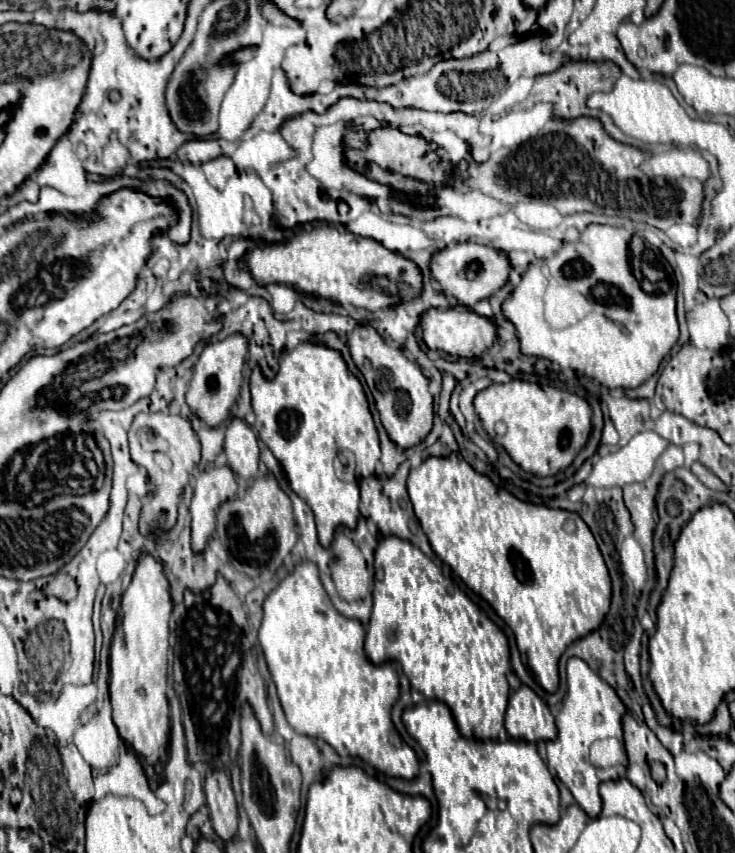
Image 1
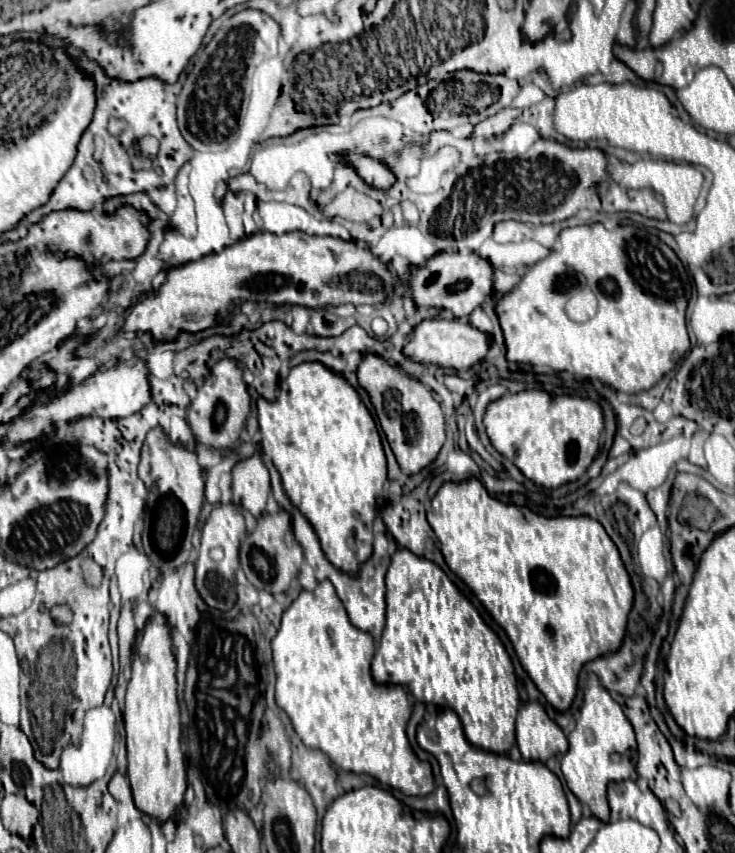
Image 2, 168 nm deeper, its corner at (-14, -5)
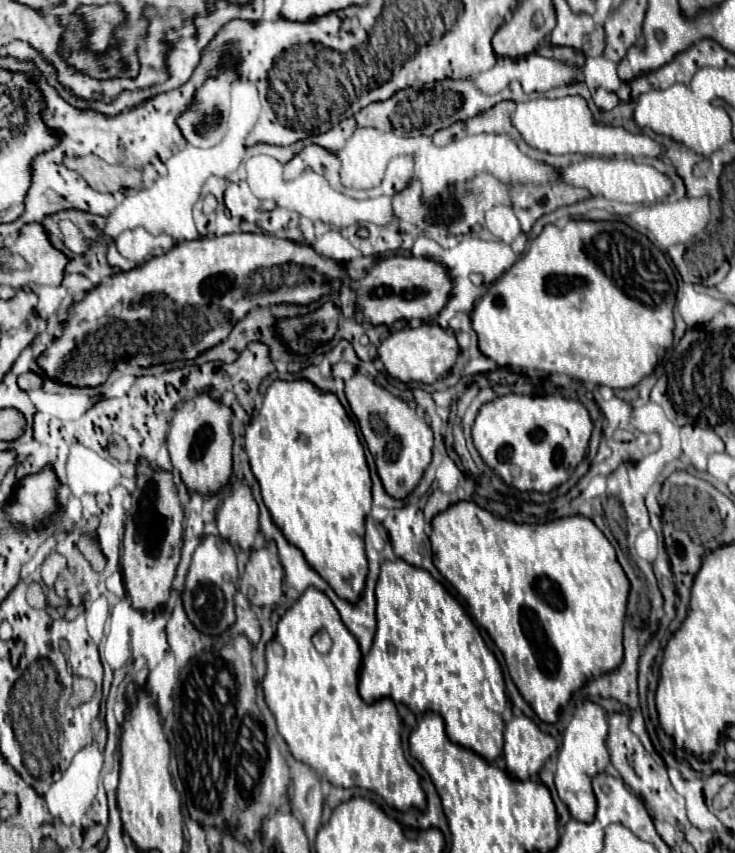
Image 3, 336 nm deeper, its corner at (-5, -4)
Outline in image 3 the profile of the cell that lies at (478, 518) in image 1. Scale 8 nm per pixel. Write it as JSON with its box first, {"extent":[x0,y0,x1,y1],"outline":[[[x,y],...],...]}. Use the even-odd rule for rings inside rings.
{"extent":[431,501,629,723],"outline":[[[463,501],[457,505],[451,505],[447,511],[439,513],[433,519],[433,531],[431,531],[431,547],[433,547],[433,563],[439,569],[439,573],[457,589],[457,593],[465,599],[471,615],[475,621],[489,633],[489,637],[495,641],[499,651],[505,657],[505,663],[509,667],[509,675],[513,683],[517,685],[521,697],[533,707],[537,717],[543,723],[555,723],[559,719],[561,707],[571,699],[575,691],[579,691],[589,677],[601,677],[601,673],[611,673],[621,665],[623,661],[623,621],[625,621],[625,611],[627,611],[627,597],[629,597],[629,579],[625,571],[621,569],[613,545],[607,541],[607,537],[593,525],[589,517],[583,515],[573,515],[573,517],[563,517],[549,521],[545,525],[517,525],[513,521],[499,519],[491,515],[489,511],[481,509],[479,505],[471,501]]]}

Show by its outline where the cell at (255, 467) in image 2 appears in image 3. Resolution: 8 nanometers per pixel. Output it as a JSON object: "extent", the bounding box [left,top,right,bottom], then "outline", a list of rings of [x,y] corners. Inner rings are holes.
{"extent":[217,485,259,551],"outline":[[[247,485],[235,489],[229,497],[223,499],[217,513],[217,529],[221,539],[231,545],[251,551],[255,535],[259,531],[259,509]]]}

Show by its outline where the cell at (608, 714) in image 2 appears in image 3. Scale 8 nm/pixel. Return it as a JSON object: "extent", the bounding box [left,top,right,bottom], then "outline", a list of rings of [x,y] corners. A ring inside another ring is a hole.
{"extent":[555,703,609,823],"outline":[[[585,703],[575,711],[571,723],[565,729],[561,749],[557,753],[557,769],[555,769],[555,787],[561,801],[567,805],[573,819],[589,823],[595,817],[595,795],[591,789],[591,777],[601,773],[609,765],[609,753],[605,747],[607,737],[607,719],[605,711],[597,703]]]}

